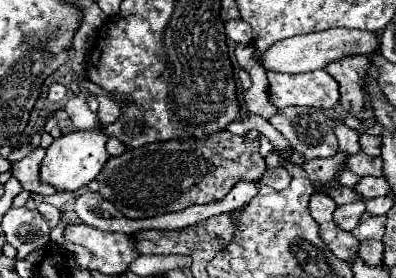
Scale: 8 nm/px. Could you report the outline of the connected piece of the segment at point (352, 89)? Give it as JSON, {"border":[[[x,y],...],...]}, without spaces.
{"border":[[[356,54],[334,60],[324,68],[340,84],[340,104],[350,114],[360,112],[364,106],[364,82],[368,64],[368,56]]]}

